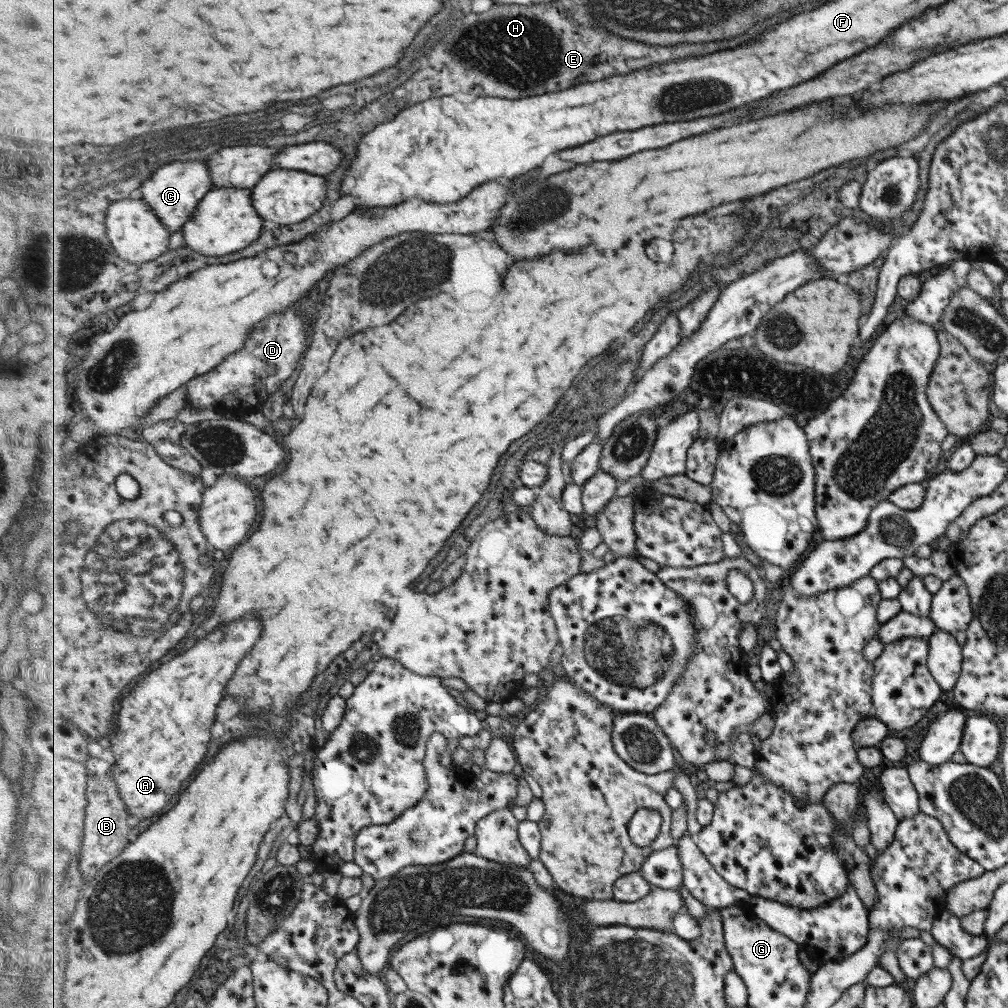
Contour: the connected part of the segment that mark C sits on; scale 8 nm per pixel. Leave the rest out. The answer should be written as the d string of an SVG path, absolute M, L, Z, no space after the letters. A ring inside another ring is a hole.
M176 163L163 166L140 188L142 199L158 214L162 223L172 232L179 232L191 220L194 210L205 195L215 188L210 170L203 163Z

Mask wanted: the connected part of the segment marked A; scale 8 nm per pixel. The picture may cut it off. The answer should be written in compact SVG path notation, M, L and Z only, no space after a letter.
M261 620L234 622L235 624L218 626L213 632L202 636L193 647L158 666L123 697L118 727L114 735L110 736L111 750L116 759L112 773L115 775L121 798L134 821L161 814L159 812L173 800L177 790L181 790L183 782L191 778L189 774L193 774L203 762L203 756L207 754L209 742L212 740L211 726L217 720L219 703L225 698L224 692L233 680L239 662L246 658L247 652L251 652L263 630Z

